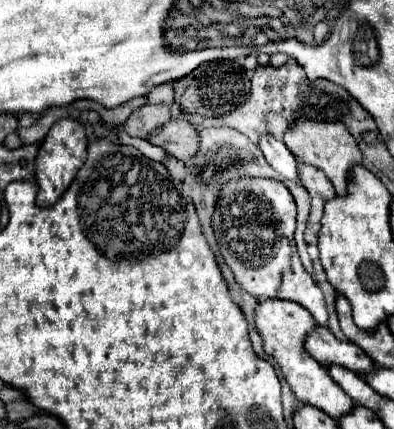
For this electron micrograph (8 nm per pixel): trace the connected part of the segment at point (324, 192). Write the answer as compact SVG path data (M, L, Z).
M308 164L298 166L298 182L310 192L312 198L312 208L310 208L310 218L308 218L308 226L306 226L306 242L308 244L318 244L318 232L320 232L320 218L322 218L322 210L326 200L330 200L336 192L332 182L328 180L328 176Z

